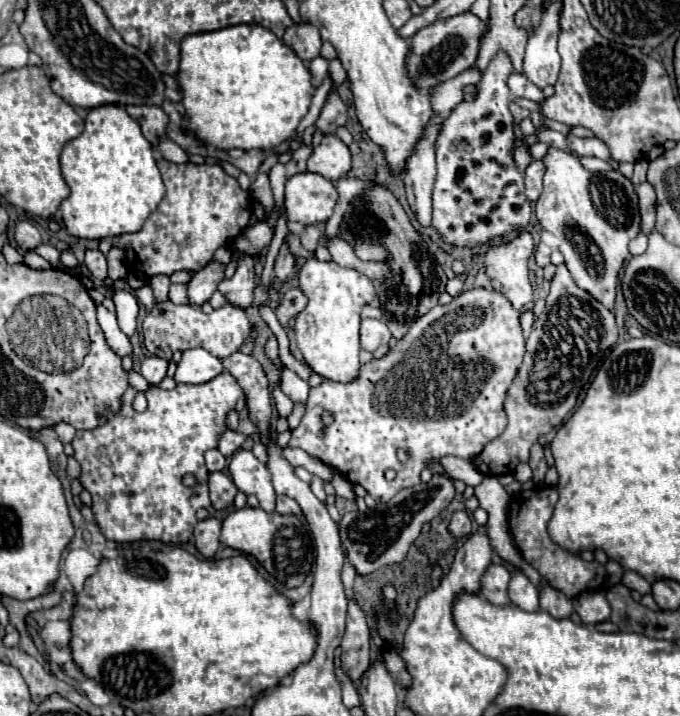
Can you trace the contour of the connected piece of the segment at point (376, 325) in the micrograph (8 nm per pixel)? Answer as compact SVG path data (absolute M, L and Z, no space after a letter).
M363 319L361 321L361 349L373 353L377 347L387 345L391 333L387 325L379 319Z

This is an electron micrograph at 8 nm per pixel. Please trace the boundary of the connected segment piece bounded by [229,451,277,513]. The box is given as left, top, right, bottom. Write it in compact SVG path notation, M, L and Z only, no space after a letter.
M237 451L231 457L229 471L239 491L243 491L245 495L255 495L263 511L275 511L277 495L271 483L271 473L267 471L265 463L261 463L251 451Z

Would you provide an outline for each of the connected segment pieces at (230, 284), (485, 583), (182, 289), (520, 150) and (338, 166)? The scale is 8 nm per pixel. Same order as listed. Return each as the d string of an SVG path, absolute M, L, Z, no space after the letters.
M245 255L237 261L237 271L231 279L219 283L219 291L227 297L229 303L237 307L249 307L253 303L253 289L255 289L255 263L257 257Z
M489 565L487 571L481 577L481 595L491 601L493 605L507 605L509 597L507 597L507 585L509 585L511 573L505 565Z
M171 285L169 299L171 299L175 305L185 305L185 303L187 303L187 287L185 287L185 285Z
M517 139L517 149L515 149L515 165L519 165L519 169L527 169L527 165L531 163L531 157L527 153L527 145L521 143L521 139Z
M325 135L321 145L315 147L311 157L307 159L307 171L319 173L329 181L345 177L349 167L351 167L351 153L347 145L335 135Z

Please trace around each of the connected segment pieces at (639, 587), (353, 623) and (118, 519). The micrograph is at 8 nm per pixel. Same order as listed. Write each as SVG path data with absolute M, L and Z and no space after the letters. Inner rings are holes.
M633 571L623 573L621 583L623 583L627 589L633 589L633 591L637 591L637 593L641 593L641 595L649 595L649 593L651 593L651 583L645 581L641 575L637 575L637 573L633 573Z
M355 601L349 603L347 611L347 629L341 641L341 669L349 675L349 679L355 683L365 669L369 667L371 653L369 653L369 629L363 611Z
M221 373L219 377L215 377L215 379L207 381L207 383L201 383L201 385L183 385L183 383L177 383L175 389L171 389L171 391L165 391L165 389L159 389L159 387L151 387L151 389L145 393L145 395L147 395L147 409L145 409L143 413L137 413L137 411L133 409L133 399L135 399L135 395L137 395L137 391L135 391L133 387L127 387L125 399L121 399L121 401L123 401L123 403L121 403L121 409L119 409L119 413L117 413L111 421L95 427L95 429L91 429L91 431L77 431L77 435L75 435L75 439L73 439L73 449L75 449L75 459L77 459L79 465L81 465L81 477L79 477L79 479L81 479L83 487L85 487L85 489L91 493L91 497L93 497L91 509L93 509L93 515L95 515L95 523L99 525L101 533L103 533L107 539L117 541L117 543L149 539L149 541L163 541L163 543L171 543L171 541L173 541L175 545L183 545L183 543L189 541L189 537L193 535L193 529L195 529L195 525L197 525L197 517L195 517L197 509L201 509L201 507L207 509L207 507L211 505L209 491L207 491L207 475L209 475L209 471L207 471L207 467L205 467L203 455L205 455L207 449L215 449L215 447L217 447L217 441L219 441L221 433L227 429L227 425L225 425L227 413L235 407L237 399L241 397L241 387L237 385L237 381L235 381L229 373ZM185 473L193 473L193 475L197 477L199 485L197 485L197 487L185 487L185 485L181 483L181 479L183 479Z

